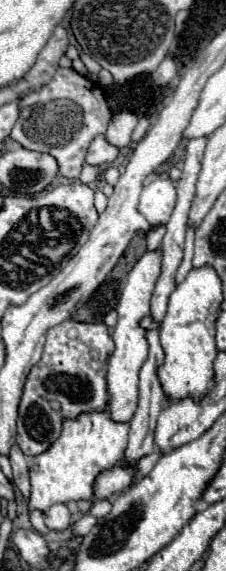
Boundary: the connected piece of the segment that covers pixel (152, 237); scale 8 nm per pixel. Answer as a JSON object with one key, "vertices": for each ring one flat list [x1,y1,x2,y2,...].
{"vertices":[[160,224,160,226,154,226,154,228,150,228,150,230,146,232,148,250,156,250,156,248,160,246,160,242,162,242,162,238,164,238,164,230,166,230,166,226]]}

